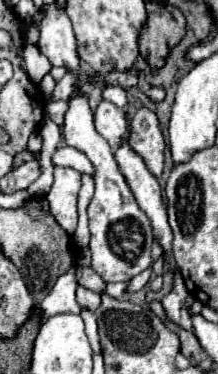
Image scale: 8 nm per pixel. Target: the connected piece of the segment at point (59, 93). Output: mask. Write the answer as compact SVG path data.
M66 73L58 83L56 83L56 89L54 89L54 95L46 101L56 101L56 99L70 99L74 89L76 89L76 83L78 83L78 77L74 73Z

